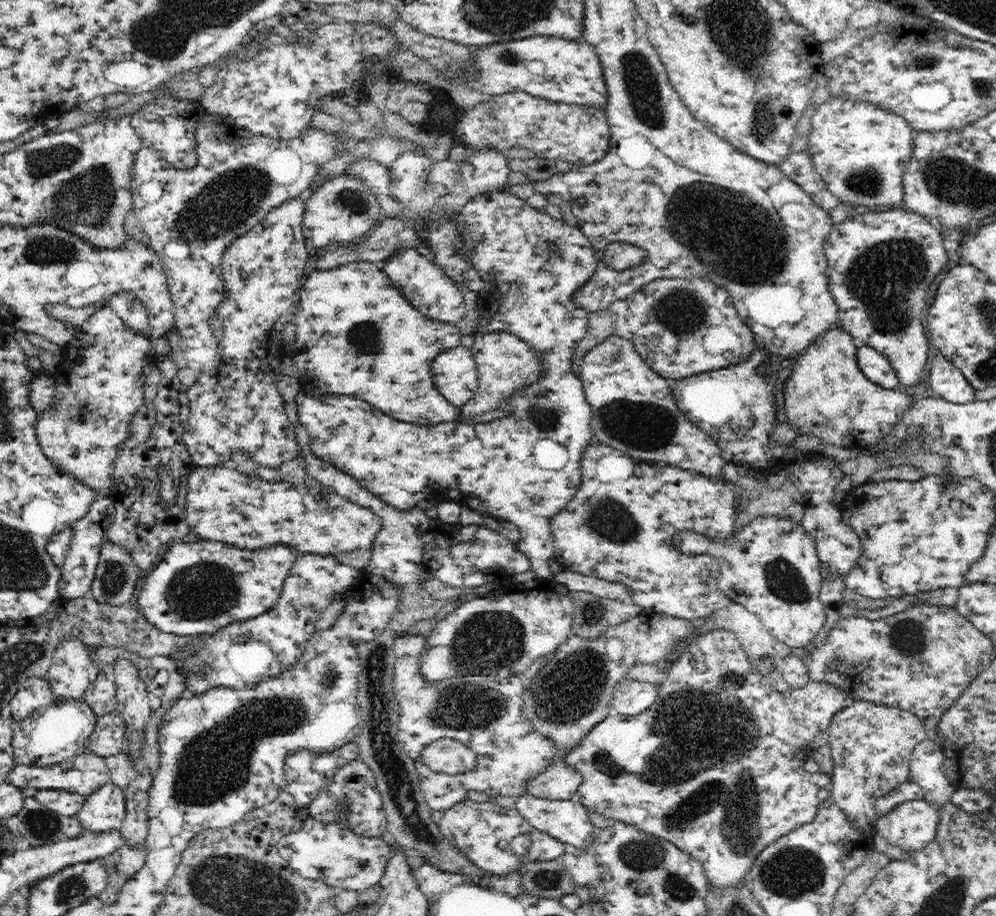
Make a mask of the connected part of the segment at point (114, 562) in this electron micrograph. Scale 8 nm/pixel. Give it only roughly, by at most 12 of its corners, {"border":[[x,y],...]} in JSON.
{"border":[[104,541],[91,592],[99,602],[135,599],[142,576]]}

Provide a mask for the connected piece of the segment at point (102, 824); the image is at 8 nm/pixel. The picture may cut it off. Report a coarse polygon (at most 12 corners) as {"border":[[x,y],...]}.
{"border":[[115,782],[88,794],[77,817],[86,829],[112,836],[127,813]]}

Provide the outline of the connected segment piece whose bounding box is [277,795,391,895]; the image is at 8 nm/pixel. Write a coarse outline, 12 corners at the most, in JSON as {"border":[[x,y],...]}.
{"border":[[352,797],[332,822],[306,820],[279,853],[304,878],[367,895],[384,878],[388,837],[356,832]]}

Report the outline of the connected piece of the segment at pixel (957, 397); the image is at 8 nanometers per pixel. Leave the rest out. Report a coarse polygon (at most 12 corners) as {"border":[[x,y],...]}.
{"border":[[932,353],[923,387],[950,402],[976,401],[964,373]]}

